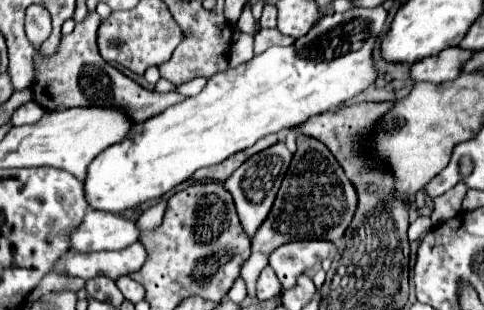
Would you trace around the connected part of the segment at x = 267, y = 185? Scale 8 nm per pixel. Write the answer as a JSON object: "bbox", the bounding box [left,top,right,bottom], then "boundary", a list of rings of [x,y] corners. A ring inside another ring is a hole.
{"bbox":[223,141,291,237],"boundary":[[[283,141],[275,143],[273,147],[267,147],[265,151],[261,153],[255,153],[251,159],[247,159],[223,185],[225,189],[233,195],[233,201],[235,201],[235,207],[237,207],[237,213],[239,213],[239,219],[243,223],[243,229],[247,231],[249,237],[255,235],[255,231],[259,229],[259,223],[263,223],[263,219],[267,217],[271,205],[273,205],[273,199],[277,195],[277,189],[285,177],[285,171],[291,163],[291,153],[289,149],[285,147]]]}

